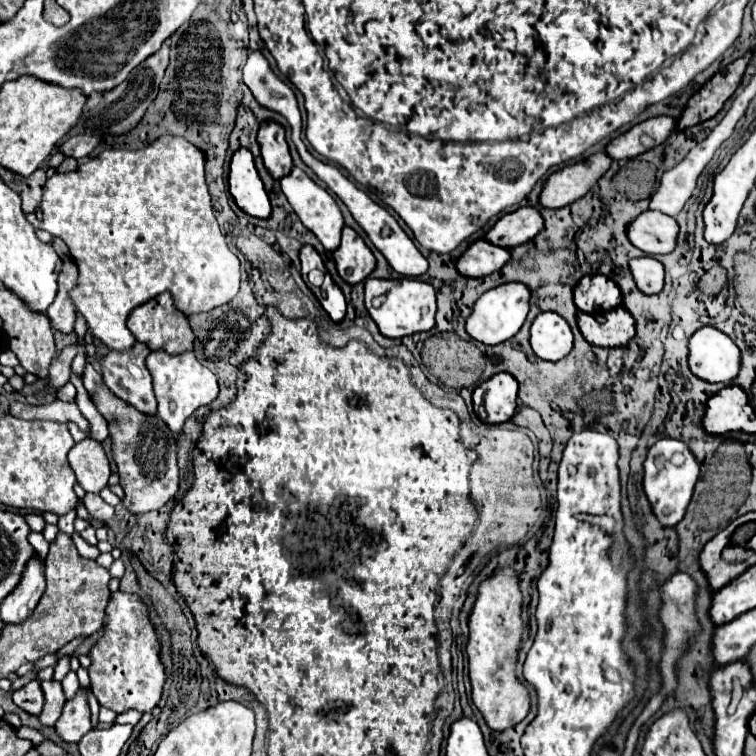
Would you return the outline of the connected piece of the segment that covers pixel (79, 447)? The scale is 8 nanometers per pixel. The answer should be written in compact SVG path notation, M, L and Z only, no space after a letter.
M84 439L76 443L68 455L68 461L84 491L100 493L108 485L110 461L102 445L94 439Z

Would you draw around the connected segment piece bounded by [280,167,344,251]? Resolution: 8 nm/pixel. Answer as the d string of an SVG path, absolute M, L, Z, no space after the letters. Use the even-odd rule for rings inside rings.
M296 167L292 169L290 175L280 179L280 187L282 187L282 193L286 195L288 203L292 205L294 213L302 221L302 225L308 227L318 237L318 241L324 245L326 251L336 251L340 247L340 231L344 227L344 219L342 219L342 213L338 209L336 201L332 199L332 195L326 189L318 187L302 169L296 169Z

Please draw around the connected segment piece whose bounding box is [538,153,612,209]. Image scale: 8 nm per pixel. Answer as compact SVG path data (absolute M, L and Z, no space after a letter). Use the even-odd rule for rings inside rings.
M594 153L588 159L576 161L554 171L540 193L540 207L560 209L584 197L588 189L608 171L612 159L606 153Z

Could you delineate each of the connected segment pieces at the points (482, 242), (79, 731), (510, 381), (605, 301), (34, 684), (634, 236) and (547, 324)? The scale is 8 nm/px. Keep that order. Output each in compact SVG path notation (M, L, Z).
M478 239L460 255L456 261L456 271L464 277L486 277L502 269L508 257L508 249L500 249L486 239Z
M80 689L78 695L64 705L64 711L60 719L54 725L56 733L60 735L62 741L66 743L78 743L82 735L86 735L92 725L90 725L90 707L86 701L86 693Z
M498 373L474 391L474 411L484 423L506 423L516 413L518 381L510 373Z
M584 275L574 287L574 303L584 313L610 311L622 303L618 285L604 275Z
M30 681L26 687L14 691L12 699L26 713L40 715L42 707L44 707L44 695L42 695L42 689L40 689L40 681Z
M644 211L628 227L628 239L646 255L670 253L676 247L678 223L660 211Z
M540 313L530 327L532 351L544 361L560 361L572 351L572 331L558 313Z

